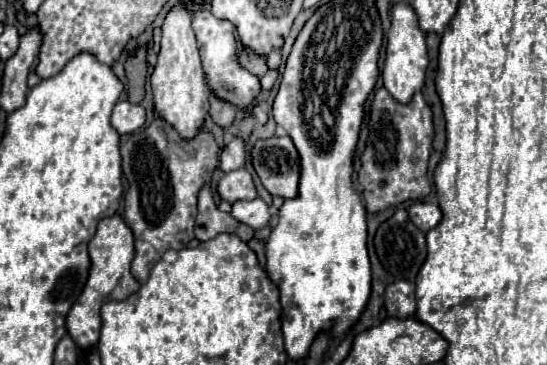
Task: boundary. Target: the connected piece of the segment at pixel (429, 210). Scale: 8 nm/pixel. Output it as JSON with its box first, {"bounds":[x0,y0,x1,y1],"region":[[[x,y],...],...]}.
{"bounds":[409,203,441,233],"region":[[[413,203],[409,207],[409,217],[423,233],[427,233],[441,221],[441,209],[435,203]]]}

